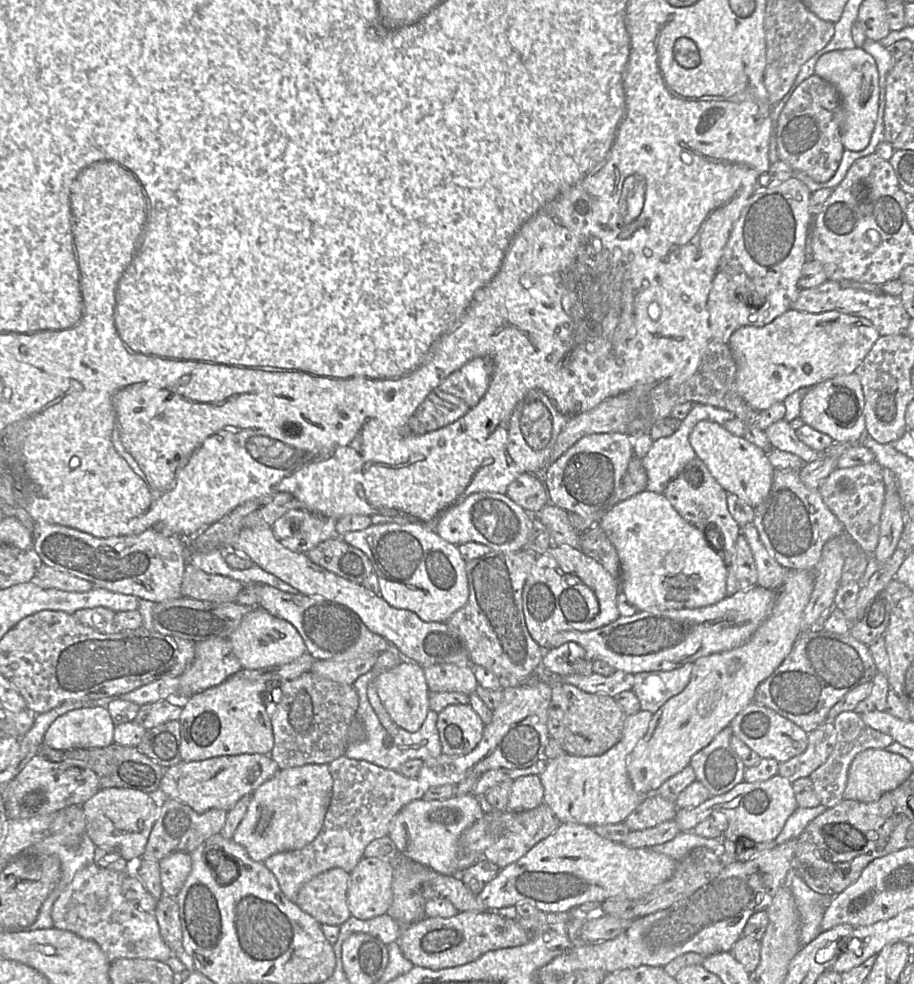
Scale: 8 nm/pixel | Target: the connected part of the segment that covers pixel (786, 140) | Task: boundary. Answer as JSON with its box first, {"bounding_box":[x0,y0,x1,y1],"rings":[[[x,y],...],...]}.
{"bounding_box":[776,74,845,182],"rings":[[[813,74],[797,86],[778,117],[776,141],[779,159],[816,182],[827,182],[836,173],[845,150],[841,130],[840,95],[830,82]]]}

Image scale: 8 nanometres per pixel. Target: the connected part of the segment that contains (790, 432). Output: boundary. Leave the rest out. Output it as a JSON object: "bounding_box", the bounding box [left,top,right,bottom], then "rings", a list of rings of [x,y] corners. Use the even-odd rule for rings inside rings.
{"bounding_box":[764,419,822,464],"rings":[[[781,419],[764,430],[772,448],[797,455],[806,464],[820,458],[822,452],[817,452],[805,445],[796,435],[790,424]]]}

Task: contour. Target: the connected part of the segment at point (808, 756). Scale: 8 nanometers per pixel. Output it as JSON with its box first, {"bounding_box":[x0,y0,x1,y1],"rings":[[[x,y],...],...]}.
{"bounding_box":[778,721,837,782],"rings":[[[832,721],[819,726],[808,734],[808,747],[800,755],[779,763],[778,774],[791,782],[809,777],[828,759],[837,742]]]}

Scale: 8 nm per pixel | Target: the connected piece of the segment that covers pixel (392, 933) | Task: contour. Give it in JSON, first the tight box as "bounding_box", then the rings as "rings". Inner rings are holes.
{"bounding_box":[335,914,401,960],"rings":[[[387,914],[379,915],[368,920],[361,920],[350,916],[350,918],[339,927],[339,936],[335,943],[336,957],[340,960],[342,943],[353,933],[369,934],[387,945],[398,940],[401,934],[400,927],[401,926]]]}

